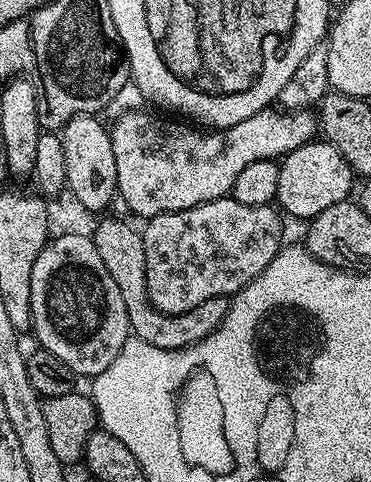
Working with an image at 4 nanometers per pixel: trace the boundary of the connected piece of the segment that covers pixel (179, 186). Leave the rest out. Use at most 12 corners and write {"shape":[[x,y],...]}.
{"shape":[[147,110],[111,124],[141,220],[231,192],[246,165],[313,142],[311,110],[219,129]]}

